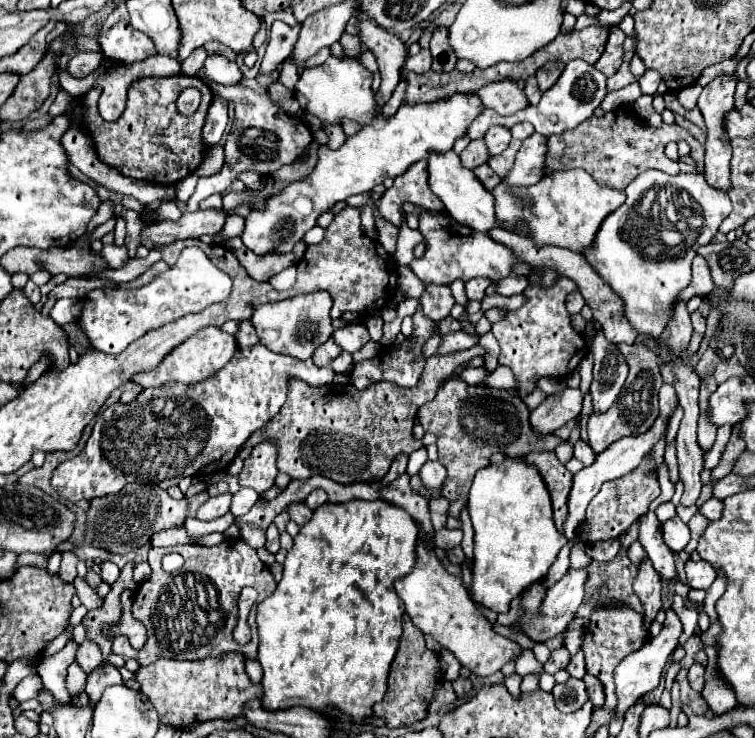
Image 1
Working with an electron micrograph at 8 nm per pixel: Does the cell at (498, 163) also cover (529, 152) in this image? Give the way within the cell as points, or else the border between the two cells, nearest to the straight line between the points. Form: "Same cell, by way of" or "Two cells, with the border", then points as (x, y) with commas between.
Two cells, with the border (502, 179), (514, 166), (516, 153), (520, 150), (523, 142)

